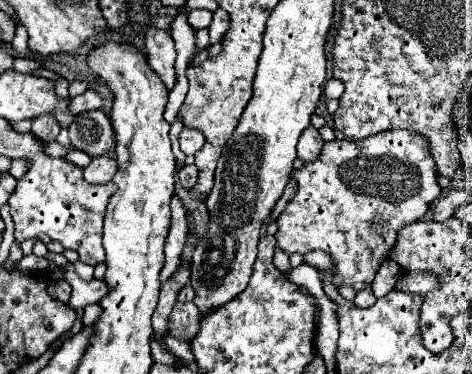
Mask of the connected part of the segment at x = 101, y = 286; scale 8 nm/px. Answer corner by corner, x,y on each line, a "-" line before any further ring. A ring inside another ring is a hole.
48,251
46,259
66,269
64,279
72,285
72,297
70,297
70,301
68,301
68,305
70,305
72,309
84,309
86,305
98,303
102,297
108,295
110,287
108,287
106,281
100,281
100,279
92,279
90,283
82,281
82,279
76,275
72,263
68,263
62,253
52,253
52,251

